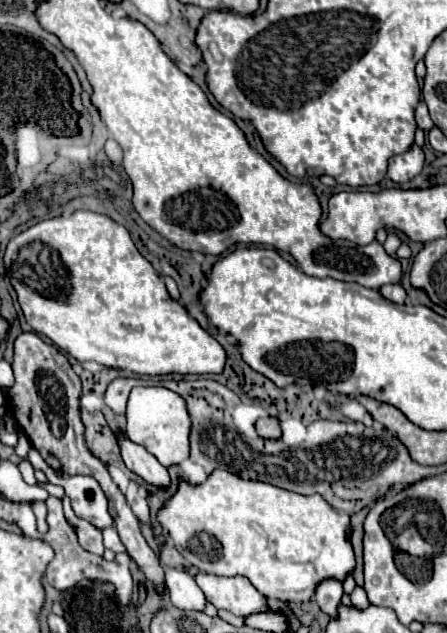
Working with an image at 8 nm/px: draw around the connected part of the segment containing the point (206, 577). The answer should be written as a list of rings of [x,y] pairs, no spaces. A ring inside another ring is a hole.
[[[198,573],[194,575],[194,579],[204,591],[206,601],[218,609],[226,609],[242,617],[268,609],[264,595],[258,593],[246,577],[220,577],[210,573]]]

